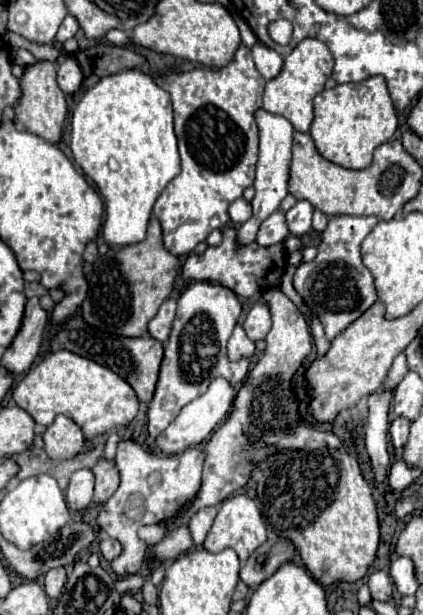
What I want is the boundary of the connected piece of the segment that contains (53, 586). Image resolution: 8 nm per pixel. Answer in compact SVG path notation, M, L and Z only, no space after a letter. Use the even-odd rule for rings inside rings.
M55 568L55 570L49 570L45 574L45 580L43 580L43 586L45 586L45 592L49 598L59 598L63 586L67 582L67 576L65 576L65 568Z

